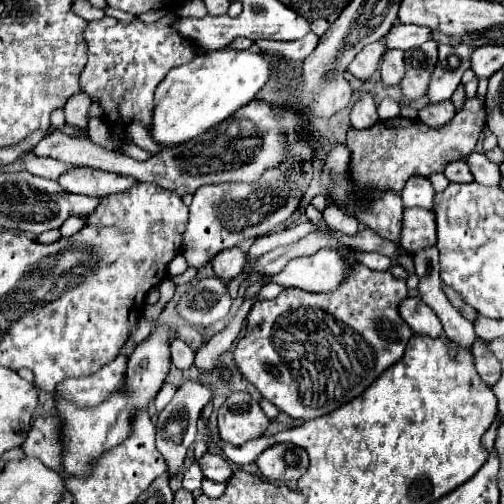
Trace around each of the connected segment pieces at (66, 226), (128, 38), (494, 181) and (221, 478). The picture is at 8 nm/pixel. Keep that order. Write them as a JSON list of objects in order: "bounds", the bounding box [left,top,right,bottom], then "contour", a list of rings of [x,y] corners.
[{"bounds":[58,218,84,238],"contour":[[[68,218],[58,230],[60,230],[60,234],[62,234],[64,238],[70,238],[70,236],[76,234],[82,226],[84,226],[84,218]]]},{"bounds":[80,16,198,126],"contour":[[[108,16],[88,24],[86,40],[88,62],[80,74],[82,90],[100,102],[106,122],[122,126],[132,120],[140,120],[146,126],[150,106],[154,106],[154,86],[162,82],[166,70],[198,56],[196,44],[180,38],[180,34],[170,26],[168,16],[154,24],[144,24],[137,17],[130,24],[122,24]]]},{"bounds":[466,152,500,186],"contour":[[[472,152],[466,160],[470,172],[474,174],[474,182],[482,184],[482,186],[498,186],[500,182],[500,174],[498,174],[498,164],[490,162],[484,154],[480,152]]]},{"bounds":[200,452,234,482],"contour":[[[206,452],[200,458],[200,468],[202,468],[204,476],[208,480],[214,480],[214,482],[228,482],[232,478],[232,474],[234,474],[228,460],[224,456],[212,454],[212,452]]]}]

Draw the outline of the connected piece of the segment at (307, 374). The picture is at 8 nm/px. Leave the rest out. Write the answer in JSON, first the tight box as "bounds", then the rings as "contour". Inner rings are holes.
{"bounds":[234,264,412,420],"contour":[[[364,264],[356,266],[354,274],[350,274],[350,278],[346,278],[346,282],[334,292],[312,294],[306,290],[288,288],[274,300],[260,300],[252,306],[246,332],[234,350],[234,362],[242,376],[260,392],[260,396],[278,406],[280,412],[290,418],[314,420],[360,396],[388,366],[392,366],[392,362],[402,358],[406,342],[412,336],[412,330],[398,314],[398,302],[404,296],[408,296],[404,280],[394,278],[390,272],[370,270]],[[278,350],[294,350],[294,374]]]}

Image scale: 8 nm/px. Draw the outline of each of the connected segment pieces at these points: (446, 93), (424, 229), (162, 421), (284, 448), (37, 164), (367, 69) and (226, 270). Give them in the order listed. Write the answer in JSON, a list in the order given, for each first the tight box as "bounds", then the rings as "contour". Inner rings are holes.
[{"bounds":[428,46,472,104],"contour":[[[438,46],[440,58],[438,66],[432,74],[430,80],[430,90],[428,90],[428,100],[430,104],[450,100],[454,90],[460,84],[462,74],[470,68],[470,56],[472,56],[472,46]]]},{"bounds":[402,208,436,254],"contour":[[[406,208],[402,222],[402,248],[408,254],[436,244],[436,218],[426,208]]]},{"bounds":[156,380,212,478],"contour":[[[188,380],[188,382],[184,382],[178,388],[176,396],[172,398],[172,402],[158,416],[156,448],[162,454],[162,458],[166,460],[166,474],[168,474],[168,478],[174,478],[182,470],[186,452],[196,442],[196,422],[198,422],[198,416],[200,416],[202,408],[206,404],[210,404],[210,400],[212,400],[212,392],[208,388],[204,388],[202,384],[198,384],[194,380]]]},{"bounds":[256,444,308,482],"contour":[[[274,444],[256,458],[256,466],[272,482],[298,480],[308,470],[308,454],[294,444]]]},{"bounds":[24,154,76,180],"contour":[[[34,154],[24,156],[24,164],[26,164],[26,170],[30,174],[42,176],[42,178],[48,178],[48,180],[58,180],[60,174],[76,168],[74,164],[68,164],[68,162],[62,162],[62,160],[54,160],[54,158],[40,158],[40,156],[34,156]]]},{"bounds":[348,40,386,78],"contour":[[[378,40],[376,44],[370,44],[370,46],[366,46],[364,50],[360,50],[360,52],[356,54],[356,58],[350,62],[348,70],[350,70],[356,78],[370,78],[370,76],[376,72],[378,64],[380,64],[380,58],[384,56],[384,52],[386,52],[384,40]]]},{"bounds":[212,248,246,280],"contour":[[[240,248],[224,250],[224,254],[218,254],[218,258],[214,258],[212,262],[216,276],[222,280],[232,280],[240,276],[244,264],[246,264],[246,254]]]}]

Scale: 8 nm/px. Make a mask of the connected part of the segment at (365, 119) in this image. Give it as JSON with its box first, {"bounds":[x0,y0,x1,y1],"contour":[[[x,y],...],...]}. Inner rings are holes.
{"bounds":[350,94,378,128],"contour":[[[364,94],[362,100],[352,108],[350,120],[352,120],[354,128],[370,128],[370,126],[374,126],[374,122],[378,122],[376,106],[374,106],[374,100],[370,98],[370,94]]]}

